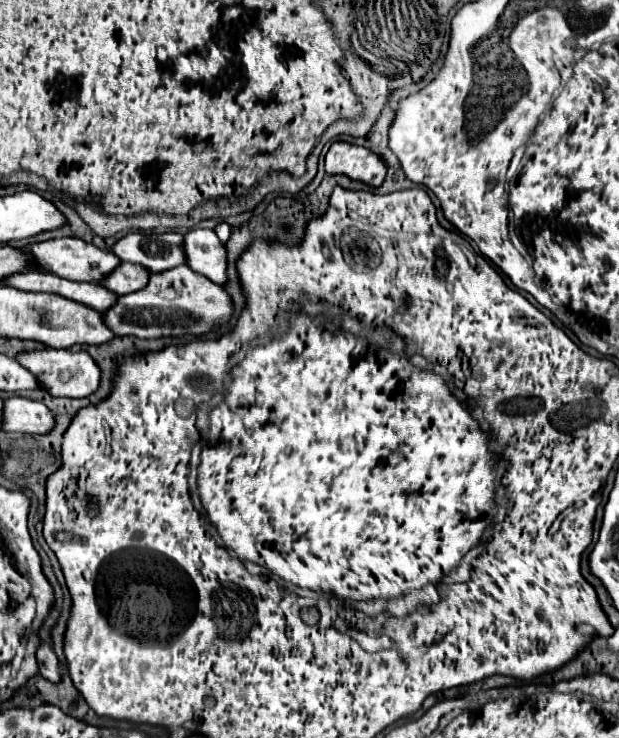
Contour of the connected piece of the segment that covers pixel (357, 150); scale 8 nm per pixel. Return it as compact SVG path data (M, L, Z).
M335 141L325 155L325 169L329 175L343 173L351 179L361 179L373 187L379 187L385 179L383 159L371 153L367 147Z

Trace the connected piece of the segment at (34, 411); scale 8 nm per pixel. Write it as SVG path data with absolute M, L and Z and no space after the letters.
M25 397L5 399L1 431L47 433L51 429L53 429L53 415L43 403Z

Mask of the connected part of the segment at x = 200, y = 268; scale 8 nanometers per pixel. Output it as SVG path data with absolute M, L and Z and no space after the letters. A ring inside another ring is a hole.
M191 229L185 233L183 251L187 253L187 267L209 277L217 285L227 281L225 247L211 229Z

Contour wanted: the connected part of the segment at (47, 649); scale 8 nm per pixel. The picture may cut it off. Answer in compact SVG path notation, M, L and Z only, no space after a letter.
M41 641L37 651L35 651L35 657L37 657L37 665L39 665L39 673L49 679L49 681L59 681L59 671L57 671L57 657L51 649L51 645L47 641Z

